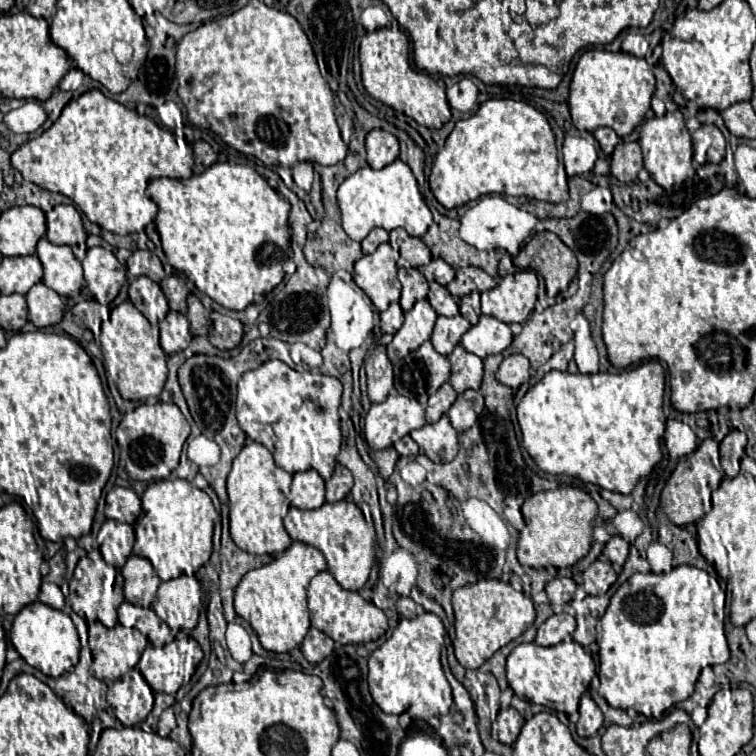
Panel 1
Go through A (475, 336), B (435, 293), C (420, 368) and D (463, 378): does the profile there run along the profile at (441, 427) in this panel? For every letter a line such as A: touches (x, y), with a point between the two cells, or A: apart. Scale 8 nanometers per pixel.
A: apart
B: apart
C: apart
D: apart

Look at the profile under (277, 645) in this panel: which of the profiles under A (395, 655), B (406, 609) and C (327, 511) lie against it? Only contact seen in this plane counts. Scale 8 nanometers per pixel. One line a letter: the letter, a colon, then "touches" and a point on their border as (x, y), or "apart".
A: apart
B: apart
C: touches (317, 549)

